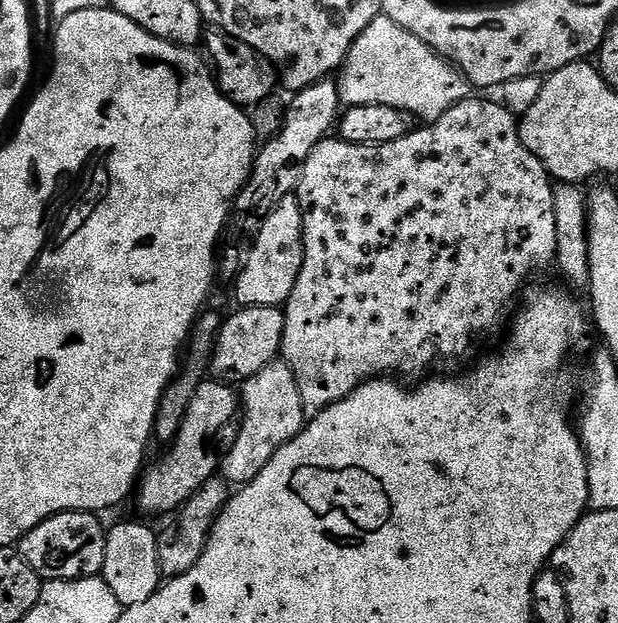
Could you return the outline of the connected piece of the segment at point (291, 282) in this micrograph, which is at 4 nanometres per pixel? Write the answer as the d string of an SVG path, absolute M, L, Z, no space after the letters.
M297 194L285 196L276 203L266 218L262 220L258 235L252 240L252 246L236 276L234 295L238 298L237 306L244 307L282 307L288 301L292 289L296 289L296 277L304 265L304 241L302 240L302 210Z

